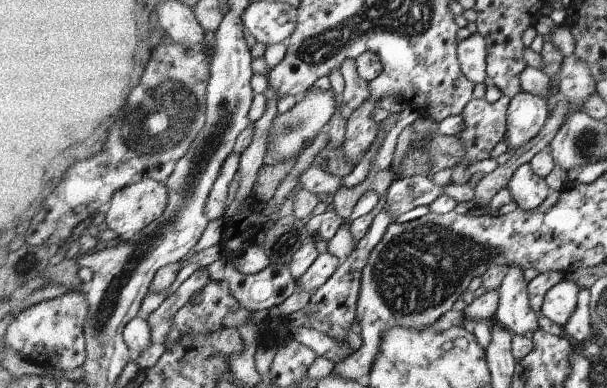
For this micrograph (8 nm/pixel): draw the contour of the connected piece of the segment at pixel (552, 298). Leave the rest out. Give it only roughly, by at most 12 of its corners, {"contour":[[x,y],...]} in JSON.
{"contour":[[564,279],[546,292],[540,313],[563,327],[581,288]]}

